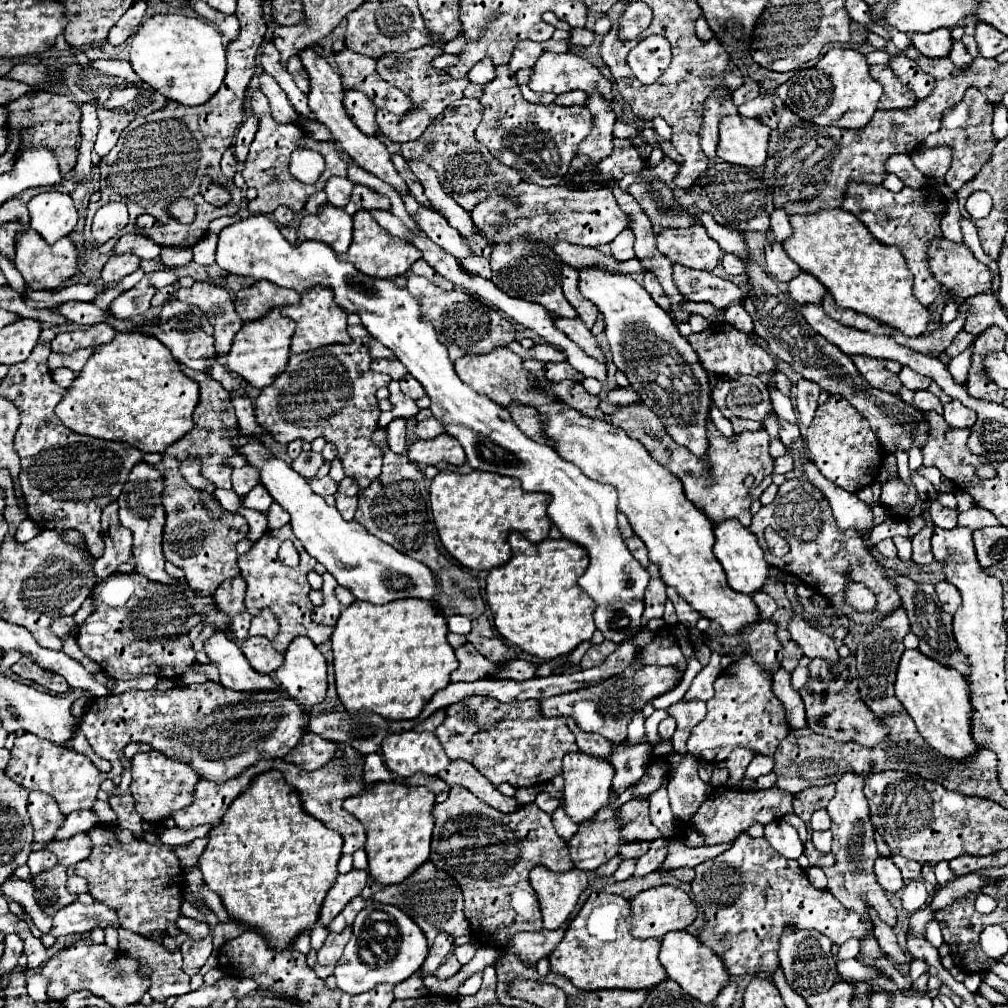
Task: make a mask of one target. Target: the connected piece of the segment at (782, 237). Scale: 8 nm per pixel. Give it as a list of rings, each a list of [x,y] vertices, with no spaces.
[[[775,209],[771,213],[771,231],[773,231],[777,243],[785,243],[789,239],[789,235],[793,235],[793,229],[791,229],[791,223],[789,223],[789,217],[785,215],[785,211]]]

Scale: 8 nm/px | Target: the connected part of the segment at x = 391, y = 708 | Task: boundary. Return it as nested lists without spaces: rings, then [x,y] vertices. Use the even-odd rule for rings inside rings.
[[[421,599],[387,605],[355,601],[343,609],[331,635],[331,649],[335,687],[347,713],[377,713],[389,721],[415,719],[431,697],[449,685],[449,675],[459,665],[445,635],[443,611],[433,611]]]

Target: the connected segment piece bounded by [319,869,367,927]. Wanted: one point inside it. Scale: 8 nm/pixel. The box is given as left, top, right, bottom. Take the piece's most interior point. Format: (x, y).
(349, 885)

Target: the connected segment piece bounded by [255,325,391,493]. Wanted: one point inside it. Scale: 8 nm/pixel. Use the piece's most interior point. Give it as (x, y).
(329, 392)

